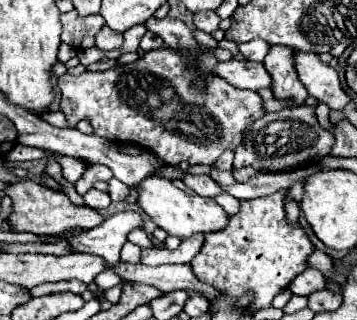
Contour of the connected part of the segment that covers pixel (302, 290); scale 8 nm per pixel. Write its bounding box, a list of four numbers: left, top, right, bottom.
[289,268,326,296]

